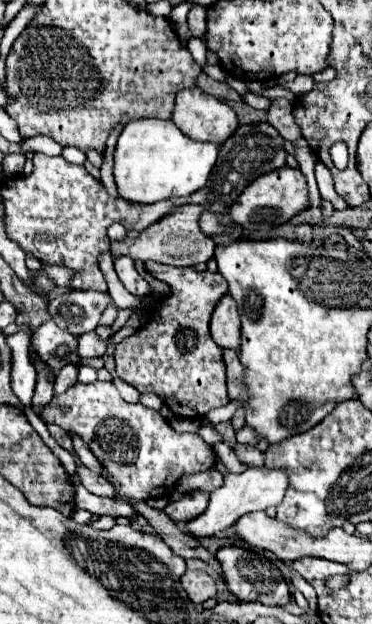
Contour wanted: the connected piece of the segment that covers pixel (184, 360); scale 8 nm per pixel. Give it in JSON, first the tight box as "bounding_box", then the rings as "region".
{"bounding_box":[115,263,229,417],"region":[[[147,263],[147,271],[155,277],[165,281],[171,287],[171,295],[163,299],[163,303],[157,309],[157,317],[153,317],[145,327],[141,327],[131,337],[123,339],[115,347],[115,371],[117,377],[133,385],[137,391],[153,391],[157,393],[163,403],[173,411],[175,417],[203,417],[213,409],[225,407],[229,403],[227,387],[225,387],[225,365],[221,357],[221,347],[211,339],[209,335],[209,319],[211,309],[217,305],[219,297],[227,293],[227,281],[221,273],[209,273],[209,271],[195,271],[193,267],[171,267],[171,265],[159,265],[159,263]]]}

